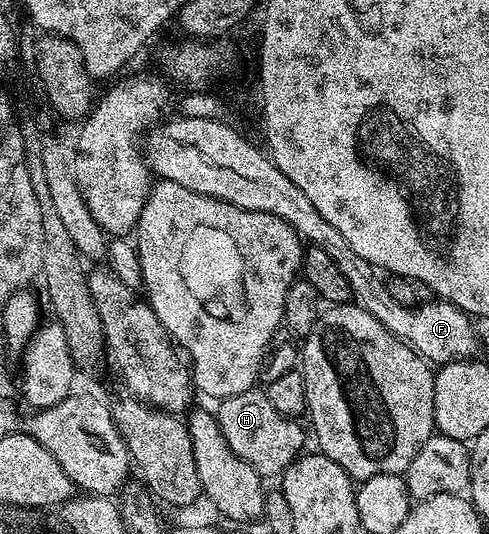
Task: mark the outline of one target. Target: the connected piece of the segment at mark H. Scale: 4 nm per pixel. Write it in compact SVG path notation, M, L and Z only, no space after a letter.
M253 388L238 396L230 396L217 406L220 407L215 407L214 413L222 428L222 436L226 436L226 444L234 456L246 460L246 464L250 464L250 468L265 480L283 475L286 467L295 462L305 449L301 423L274 412L274 404L270 404L263 389Z

